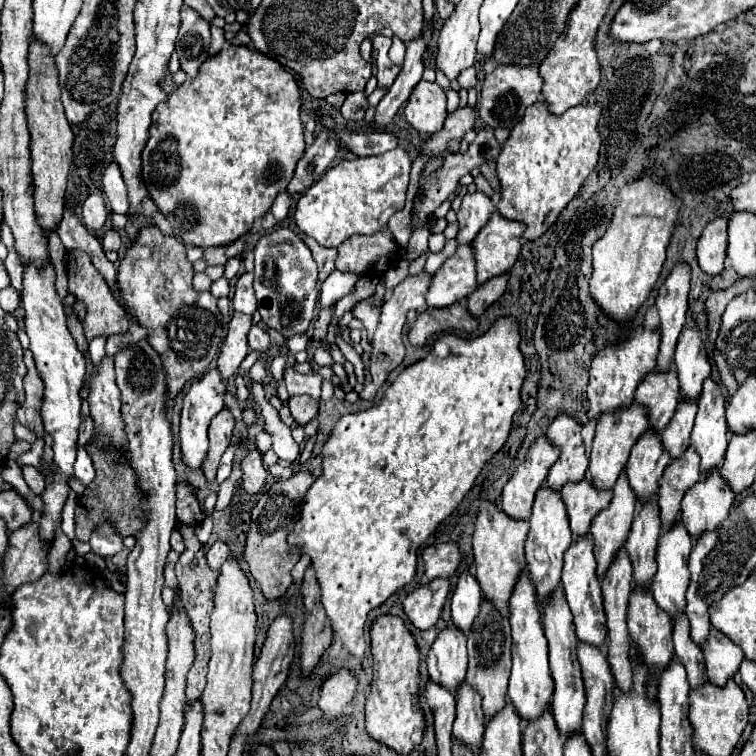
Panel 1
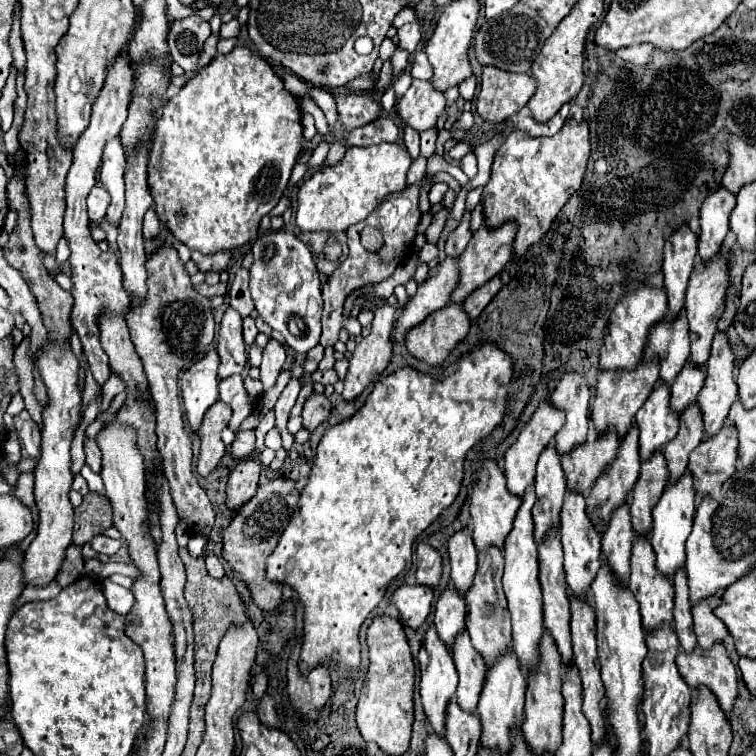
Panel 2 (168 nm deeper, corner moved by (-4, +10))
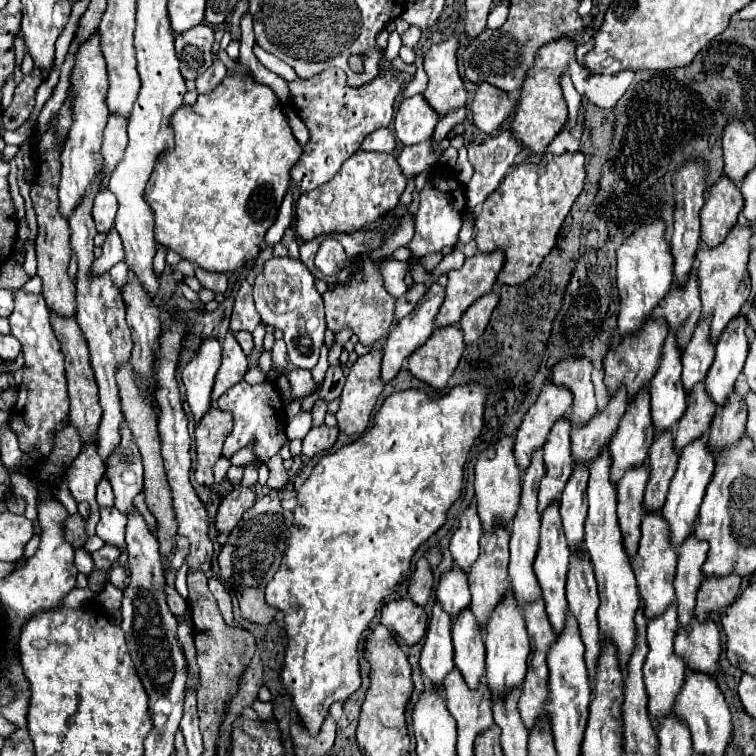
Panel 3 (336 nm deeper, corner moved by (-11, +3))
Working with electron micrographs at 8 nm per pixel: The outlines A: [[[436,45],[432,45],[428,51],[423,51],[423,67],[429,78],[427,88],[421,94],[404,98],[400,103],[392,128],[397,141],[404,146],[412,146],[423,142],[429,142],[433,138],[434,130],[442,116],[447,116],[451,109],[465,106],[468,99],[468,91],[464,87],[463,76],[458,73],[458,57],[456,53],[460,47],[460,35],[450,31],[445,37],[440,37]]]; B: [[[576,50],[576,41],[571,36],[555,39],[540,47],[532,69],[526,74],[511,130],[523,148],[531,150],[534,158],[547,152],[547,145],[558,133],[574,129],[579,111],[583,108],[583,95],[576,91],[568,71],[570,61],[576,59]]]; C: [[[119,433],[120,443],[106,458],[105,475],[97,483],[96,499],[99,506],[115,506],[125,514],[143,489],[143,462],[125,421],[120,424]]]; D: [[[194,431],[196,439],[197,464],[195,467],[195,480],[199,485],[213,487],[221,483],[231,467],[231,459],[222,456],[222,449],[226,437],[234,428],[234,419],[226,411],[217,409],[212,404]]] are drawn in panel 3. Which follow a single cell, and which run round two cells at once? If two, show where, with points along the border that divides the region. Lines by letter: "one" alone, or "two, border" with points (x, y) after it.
A: two, border (421, 93), (430, 105), (440, 117)
B: two, border (567, 69), (560, 78), (560, 86), (568, 111), (563, 129)
C: two, border (106, 474), (113, 491), (113, 505)
D: two, border (222, 457), (213, 465), (211, 470), (214, 482)

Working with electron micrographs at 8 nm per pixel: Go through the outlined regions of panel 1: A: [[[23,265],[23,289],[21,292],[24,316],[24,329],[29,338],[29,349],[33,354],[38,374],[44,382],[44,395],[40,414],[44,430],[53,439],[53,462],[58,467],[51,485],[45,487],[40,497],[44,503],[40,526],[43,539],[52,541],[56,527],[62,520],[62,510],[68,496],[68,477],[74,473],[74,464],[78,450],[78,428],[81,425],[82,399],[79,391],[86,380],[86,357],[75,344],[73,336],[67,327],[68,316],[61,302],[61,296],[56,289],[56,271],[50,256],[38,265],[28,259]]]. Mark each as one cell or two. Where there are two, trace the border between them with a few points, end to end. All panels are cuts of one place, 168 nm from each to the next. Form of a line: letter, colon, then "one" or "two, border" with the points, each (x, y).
A: one

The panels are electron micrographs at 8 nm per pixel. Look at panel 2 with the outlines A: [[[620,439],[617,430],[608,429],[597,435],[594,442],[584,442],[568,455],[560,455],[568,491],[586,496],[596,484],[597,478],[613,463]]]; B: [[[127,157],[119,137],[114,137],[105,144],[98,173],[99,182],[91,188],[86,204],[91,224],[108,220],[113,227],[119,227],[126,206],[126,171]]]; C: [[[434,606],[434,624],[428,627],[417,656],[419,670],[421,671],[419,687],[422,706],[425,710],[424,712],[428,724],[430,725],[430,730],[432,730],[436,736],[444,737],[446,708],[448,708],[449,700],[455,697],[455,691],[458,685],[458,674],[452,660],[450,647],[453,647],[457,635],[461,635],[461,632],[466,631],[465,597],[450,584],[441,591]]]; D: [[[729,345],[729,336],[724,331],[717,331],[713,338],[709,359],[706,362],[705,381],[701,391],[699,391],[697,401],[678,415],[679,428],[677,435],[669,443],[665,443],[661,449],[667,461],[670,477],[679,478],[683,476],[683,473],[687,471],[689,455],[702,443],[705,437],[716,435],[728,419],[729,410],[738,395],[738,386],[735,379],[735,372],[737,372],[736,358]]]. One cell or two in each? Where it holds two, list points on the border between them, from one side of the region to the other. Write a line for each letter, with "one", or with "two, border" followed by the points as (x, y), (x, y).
A: one
B: two, border (99, 181), (109, 194), (105, 218)
C: two, border (434, 624), (438, 637), (449, 647)
D: two, border (697, 401), (702, 419), (706, 436)

